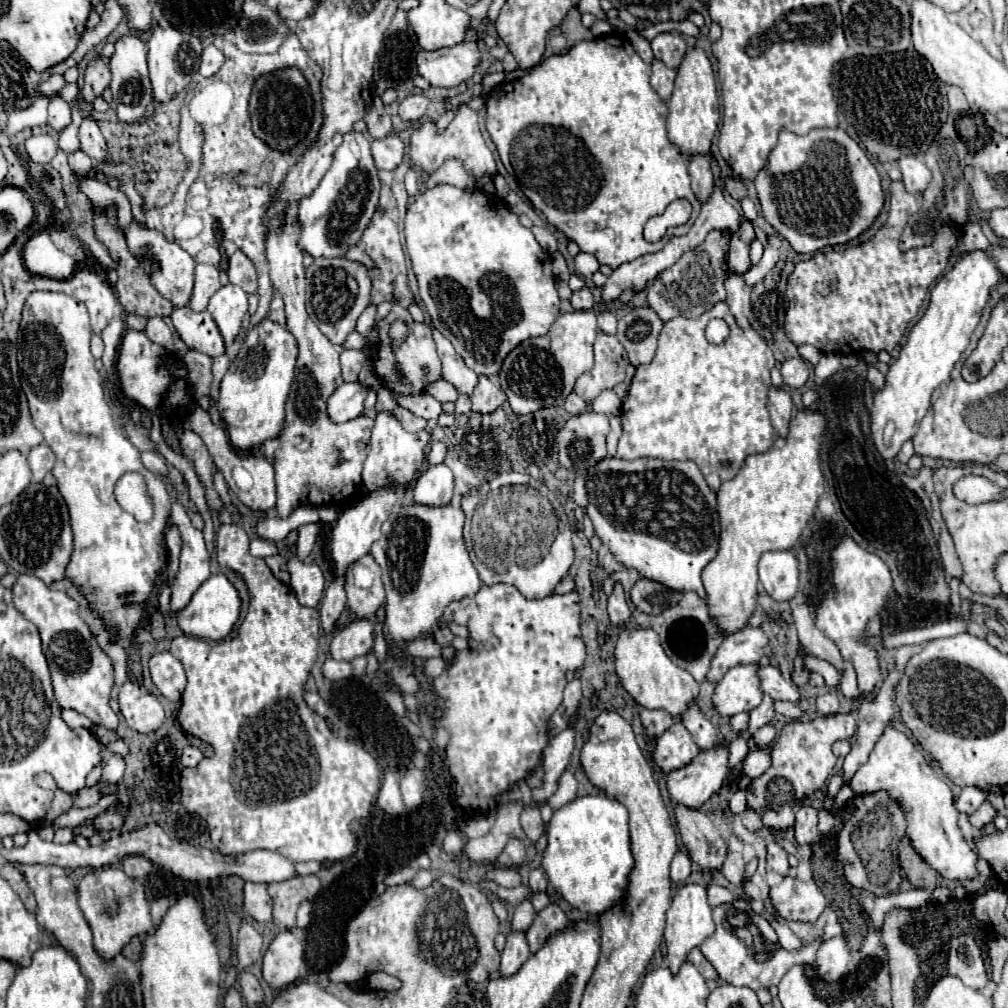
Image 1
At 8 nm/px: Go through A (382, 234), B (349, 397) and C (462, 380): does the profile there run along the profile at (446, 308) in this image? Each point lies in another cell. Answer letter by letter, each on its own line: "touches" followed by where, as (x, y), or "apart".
A: touches (405, 252)
B: apart
C: touches (456, 350)

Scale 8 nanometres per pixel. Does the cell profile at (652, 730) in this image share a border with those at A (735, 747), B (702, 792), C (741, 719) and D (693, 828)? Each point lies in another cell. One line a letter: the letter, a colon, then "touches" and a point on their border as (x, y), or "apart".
A: apart
B: apart
C: apart
D: apart

